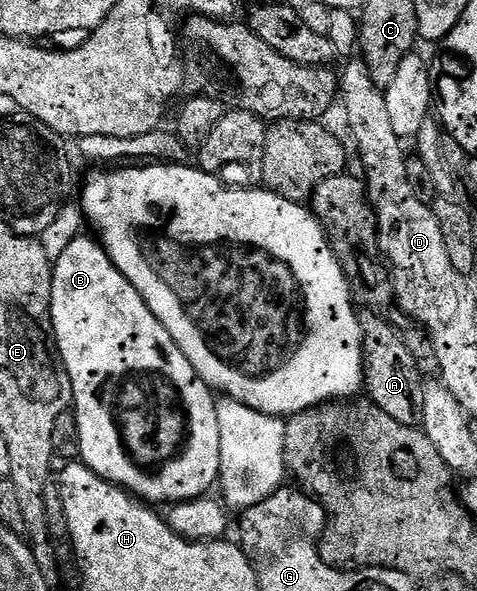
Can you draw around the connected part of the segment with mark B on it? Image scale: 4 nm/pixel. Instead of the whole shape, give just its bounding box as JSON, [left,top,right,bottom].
[52,235,222,507]

